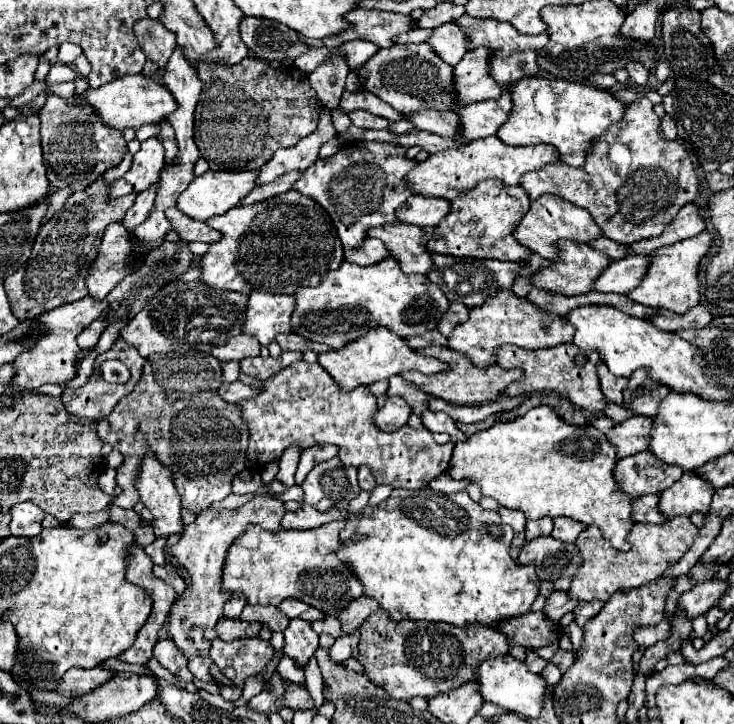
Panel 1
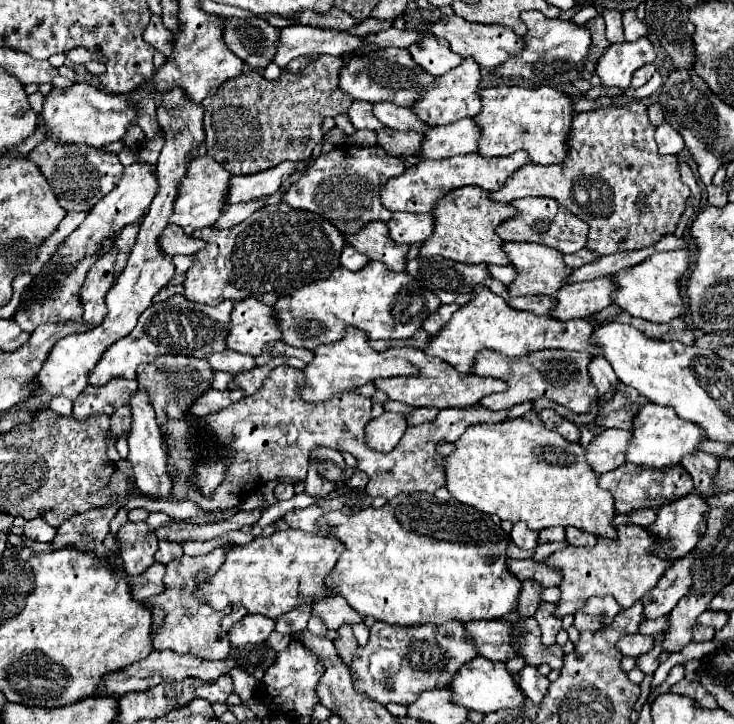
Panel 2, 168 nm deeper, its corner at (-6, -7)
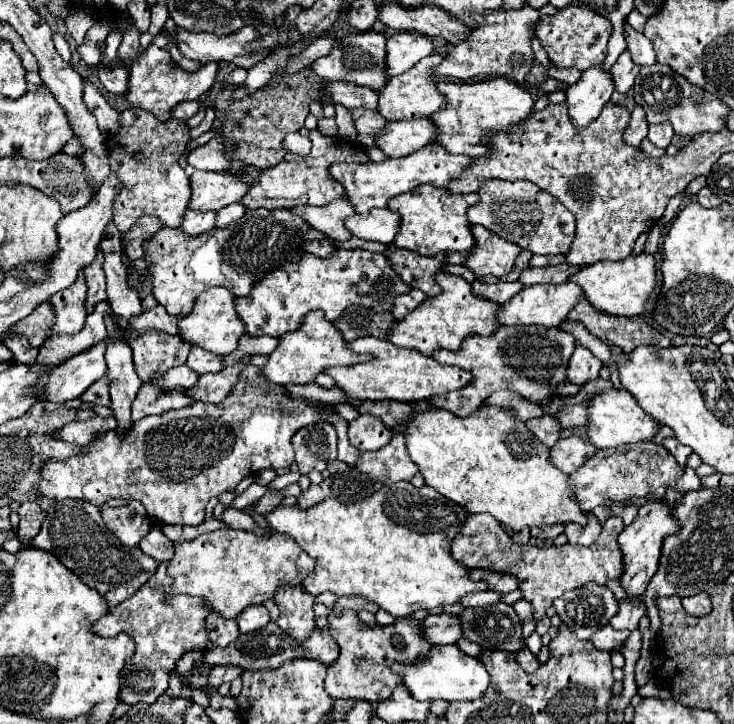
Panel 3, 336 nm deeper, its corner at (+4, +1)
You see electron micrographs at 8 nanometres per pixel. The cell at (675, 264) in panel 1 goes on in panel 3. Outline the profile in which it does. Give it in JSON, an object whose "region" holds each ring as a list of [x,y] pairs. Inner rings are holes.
{"region":[[[638,255],[628,257],[624,261],[600,261],[588,267],[582,267],[578,273],[572,275],[572,283],[580,285],[584,291],[584,297],[602,313],[608,315],[620,315],[620,317],[634,317],[644,311],[646,301],[650,299],[650,293],[656,287],[656,269],[654,269],[654,257],[652,255]]]}

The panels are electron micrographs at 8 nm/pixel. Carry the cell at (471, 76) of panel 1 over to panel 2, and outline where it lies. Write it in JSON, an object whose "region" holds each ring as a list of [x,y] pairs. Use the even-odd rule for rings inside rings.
{"region":[[[468,57],[450,73],[438,77],[436,83],[430,85],[422,95],[422,99],[414,105],[414,111],[424,123],[430,123],[430,125],[448,125],[464,117],[474,117],[482,109],[482,99],[478,97],[480,81],[482,81],[480,65],[472,57]]]}

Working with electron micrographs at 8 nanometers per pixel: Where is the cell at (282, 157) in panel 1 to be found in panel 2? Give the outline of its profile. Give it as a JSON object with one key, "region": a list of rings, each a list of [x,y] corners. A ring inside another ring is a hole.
{"region":[[[282,161],[274,169],[266,169],[256,175],[232,177],[228,189],[228,203],[244,203],[262,195],[272,195],[280,189],[282,181],[293,173],[293,162]],[[278,187],[278,189],[276,189]]]}

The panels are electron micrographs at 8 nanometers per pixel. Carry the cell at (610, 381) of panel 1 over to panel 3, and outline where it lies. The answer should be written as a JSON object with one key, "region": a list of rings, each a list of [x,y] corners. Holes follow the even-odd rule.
{"region":[[[576,343],[576,349],[568,361],[568,369],[566,369],[566,375],[572,383],[576,385],[582,385],[586,381],[592,381],[598,377],[598,371],[600,371],[602,363],[586,349],[582,347],[580,343]]]}

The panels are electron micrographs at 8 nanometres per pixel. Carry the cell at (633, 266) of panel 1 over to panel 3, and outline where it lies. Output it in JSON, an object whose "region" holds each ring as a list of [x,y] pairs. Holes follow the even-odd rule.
{"region":[[[570,281],[560,283],[560,285],[532,285],[532,287],[524,287],[520,293],[516,293],[516,297],[512,297],[512,301],[500,305],[500,311],[496,315],[496,321],[500,325],[544,325],[544,327],[558,327],[564,317],[568,315],[568,311],[572,309],[572,305],[578,303],[578,299],[584,297],[582,289],[578,285],[572,285]]]}

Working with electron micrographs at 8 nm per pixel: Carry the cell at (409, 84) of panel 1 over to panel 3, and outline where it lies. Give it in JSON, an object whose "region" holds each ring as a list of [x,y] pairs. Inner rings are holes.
{"region":[[[366,31],[366,33],[350,33],[338,39],[340,43],[332,49],[332,53],[316,59],[312,63],[312,71],[320,77],[320,79],[340,79],[340,81],[350,81],[356,85],[364,85],[364,87],[372,87],[372,89],[382,89],[386,83],[384,77],[384,57],[386,57],[386,37],[374,31]]]}

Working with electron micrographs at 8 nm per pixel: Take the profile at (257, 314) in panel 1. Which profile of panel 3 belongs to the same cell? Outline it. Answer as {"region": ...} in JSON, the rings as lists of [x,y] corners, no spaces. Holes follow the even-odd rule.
{"region":[[[214,287],[200,293],[200,297],[196,297],[196,305],[192,307],[192,313],[178,321],[180,337],[184,337],[184,341],[188,341],[190,345],[198,345],[218,355],[232,353],[238,345],[240,335],[244,335],[244,323],[234,311],[234,301],[236,297],[224,287]]]}

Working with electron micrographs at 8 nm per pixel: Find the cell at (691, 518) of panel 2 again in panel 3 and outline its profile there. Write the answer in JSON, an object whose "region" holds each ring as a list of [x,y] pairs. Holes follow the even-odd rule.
{"region":[[[648,501],[646,505],[640,507],[636,519],[628,527],[624,527],[624,531],[618,537],[620,551],[624,553],[624,573],[620,577],[620,585],[626,591],[626,595],[640,597],[646,591],[648,581],[658,569],[658,559],[660,559],[664,537],[678,533],[678,531],[680,531],[680,523],[672,517],[672,509],[668,509],[664,501]]]}

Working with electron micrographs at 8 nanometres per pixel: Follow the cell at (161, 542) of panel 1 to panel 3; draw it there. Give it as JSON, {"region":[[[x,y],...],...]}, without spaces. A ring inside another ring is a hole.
{"region":[[[150,529],[150,533],[140,541],[138,547],[158,563],[168,561],[174,555],[172,541],[160,529]]]}

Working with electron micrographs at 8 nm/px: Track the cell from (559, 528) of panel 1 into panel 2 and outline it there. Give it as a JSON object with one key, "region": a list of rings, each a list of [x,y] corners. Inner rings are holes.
{"region":[[[566,529],[566,543],[568,545],[584,545],[584,547],[592,547],[596,543],[596,535],[592,533],[586,533],[586,531],[580,531],[580,529]]]}

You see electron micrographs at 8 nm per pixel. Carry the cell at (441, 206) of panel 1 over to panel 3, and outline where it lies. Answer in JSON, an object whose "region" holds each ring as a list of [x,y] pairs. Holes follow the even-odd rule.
{"region":[[[372,209],[364,215],[352,215],[348,221],[344,221],[346,229],[366,241],[378,241],[378,243],[392,243],[398,227],[400,227],[400,217],[398,213],[390,209]]]}

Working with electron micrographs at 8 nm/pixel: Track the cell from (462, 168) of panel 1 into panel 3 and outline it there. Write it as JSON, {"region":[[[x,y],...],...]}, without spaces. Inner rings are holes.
{"region":[[[432,143],[424,149],[418,149],[416,153],[410,153],[406,157],[398,159],[384,159],[380,163],[336,163],[332,165],[332,177],[344,187],[344,193],[348,201],[352,201],[356,213],[366,213],[376,207],[386,207],[388,201],[396,195],[408,193],[418,185],[436,185],[446,187],[450,179],[456,179],[472,161],[472,157],[466,155],[452,155],[446,153],[440,145]]]}

